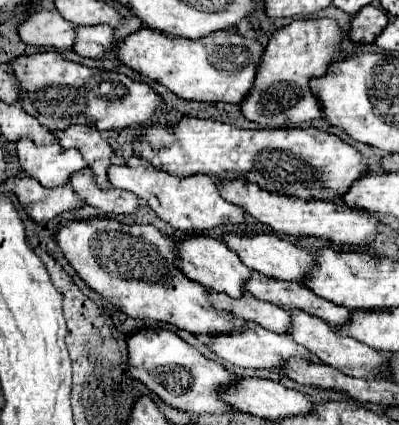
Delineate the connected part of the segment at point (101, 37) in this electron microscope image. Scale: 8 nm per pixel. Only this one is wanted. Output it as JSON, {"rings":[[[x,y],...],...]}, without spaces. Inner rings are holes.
{"rings":[[[110,25],[78,27],[74,51],[82,57],[102,59],[108,51],[112,51],[114,43],[116,43],[116,37],[114,37],[114,29]]]}

